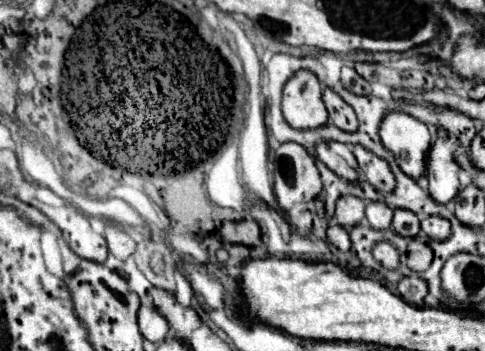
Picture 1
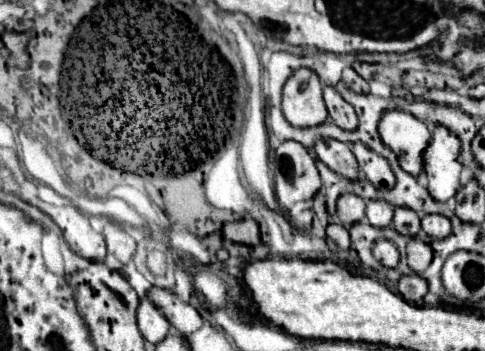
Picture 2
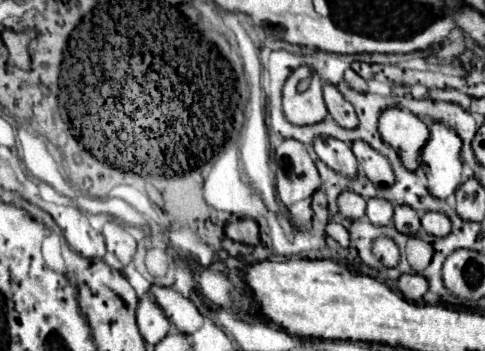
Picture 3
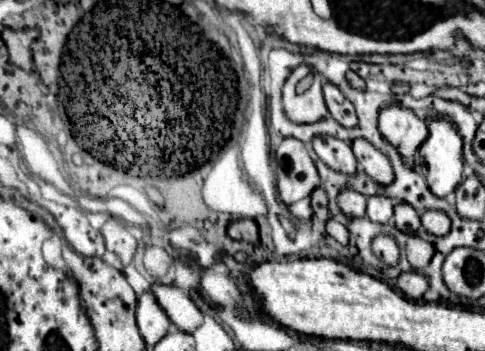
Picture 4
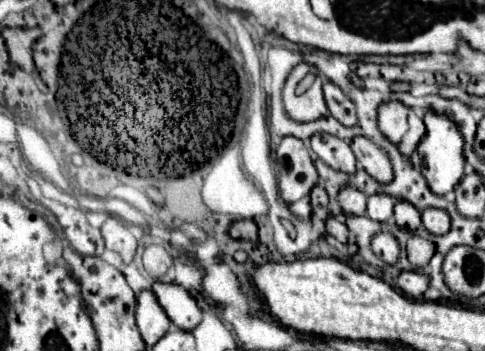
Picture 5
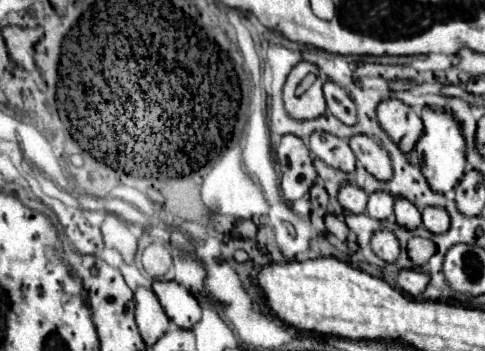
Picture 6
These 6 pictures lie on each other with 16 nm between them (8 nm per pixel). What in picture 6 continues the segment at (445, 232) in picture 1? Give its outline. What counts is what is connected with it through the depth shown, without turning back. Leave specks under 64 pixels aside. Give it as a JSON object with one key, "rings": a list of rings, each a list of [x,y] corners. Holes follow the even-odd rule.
{"rings":[[[424,208],[422,224],[432,234],[444,234],[450,228],[450,216],[448,216],[448,212],[444,212],[444,208]]]}

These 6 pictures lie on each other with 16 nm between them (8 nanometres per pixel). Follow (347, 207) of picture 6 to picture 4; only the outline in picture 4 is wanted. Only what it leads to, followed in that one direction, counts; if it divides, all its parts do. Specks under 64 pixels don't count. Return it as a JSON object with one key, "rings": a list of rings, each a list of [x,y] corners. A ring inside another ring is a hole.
{"rings":[[[344,190],[338,196],[338,206],[340,206],[340,212],[344,214],[346,220],[362,218],[364,216],[364,208],[366,208],[366,198],[360,196],[358,192]]]}

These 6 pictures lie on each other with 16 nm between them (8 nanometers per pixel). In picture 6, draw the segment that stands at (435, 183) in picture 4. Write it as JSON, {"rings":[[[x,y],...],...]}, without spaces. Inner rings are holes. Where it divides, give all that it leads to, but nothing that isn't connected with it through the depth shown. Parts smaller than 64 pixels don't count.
{"rings":[[[426,108],[422,120],[424,120],[424,136],[418,140],[414,150],[420,160],[420,170],[434,192],[448,194],[456,186],[456,182],[460,182],[460,178],[464,176],[466,166],[464,136],[460,132],[460,124],[456,124],[456,120],[448,112],[440,112],[434,108]]]}

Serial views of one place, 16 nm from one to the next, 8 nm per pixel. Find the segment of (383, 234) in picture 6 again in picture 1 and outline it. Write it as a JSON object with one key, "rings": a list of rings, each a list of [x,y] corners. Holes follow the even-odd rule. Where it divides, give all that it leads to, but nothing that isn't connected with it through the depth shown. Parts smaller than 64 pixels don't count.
{"rings":[[[380,242],[374,248],[374,258],[386,268],[386,270],[398,270],[398,252],[394,250],[394,246],[390,246],[388,242]]]}

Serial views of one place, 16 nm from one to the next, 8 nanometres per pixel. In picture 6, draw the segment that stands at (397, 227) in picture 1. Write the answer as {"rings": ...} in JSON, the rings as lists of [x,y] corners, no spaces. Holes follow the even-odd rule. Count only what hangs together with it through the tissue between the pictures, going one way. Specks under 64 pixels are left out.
{"rings":[[[396,200],[394,216],[396,216],[396,224],[402,226],[402,228],[414,230],[414,228],[422,226],[420,210],[414,204],[408,204],[408,200]]]}

